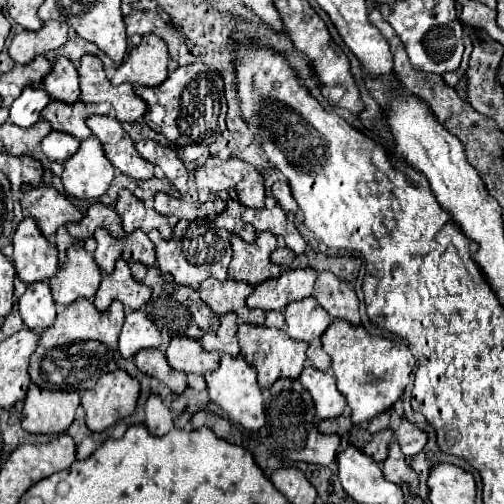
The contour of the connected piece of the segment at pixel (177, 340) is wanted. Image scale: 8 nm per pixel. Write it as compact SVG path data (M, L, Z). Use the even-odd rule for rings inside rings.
M172 337L166 359L172 369L184 373L198 373L204 375L206 371L218 369L220 355L216 351L204 351L200 341L190 337Z

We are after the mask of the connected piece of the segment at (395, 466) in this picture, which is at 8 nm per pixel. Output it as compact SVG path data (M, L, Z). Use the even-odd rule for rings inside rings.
M396 441L390 443L390 453L384 461L384 479L396 483L396 485L402 485L406 483L410 487L410 493L416 493L418 491L418 475L412 471L412 467L406 463L400 447Z

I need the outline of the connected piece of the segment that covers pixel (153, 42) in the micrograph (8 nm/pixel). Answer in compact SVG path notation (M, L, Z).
M158 35L142 37L138 47L132 47L126 59L116 69L110 79L114 85L132 83L156 87L168 77L168 49L166 43Z

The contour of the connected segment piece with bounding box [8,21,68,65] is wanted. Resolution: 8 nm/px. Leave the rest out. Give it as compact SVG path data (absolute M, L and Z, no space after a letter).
M44 21L40 31L22 31L18 35L14 35L14 39L8 47L8 53L16 63L26 65L36 55L46 55L48 51L64 45L66 37L68 37L68 25L66 23Z

